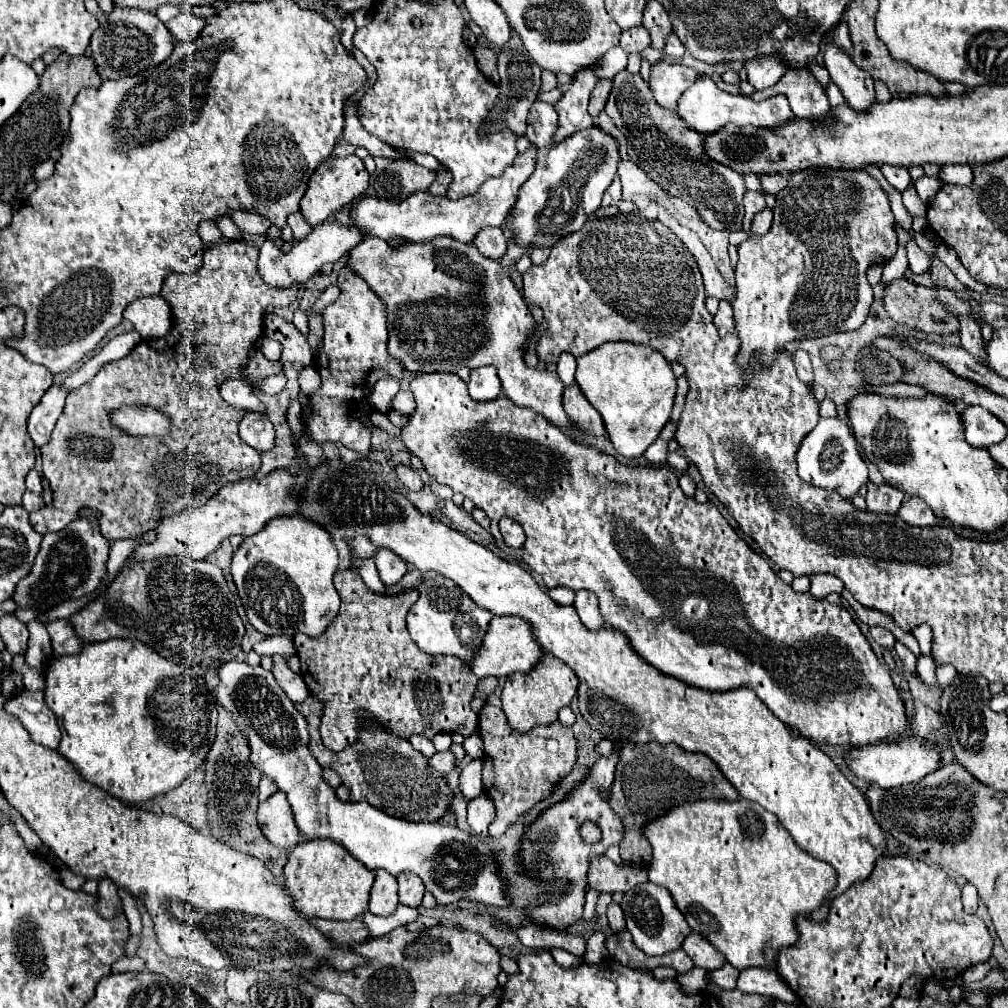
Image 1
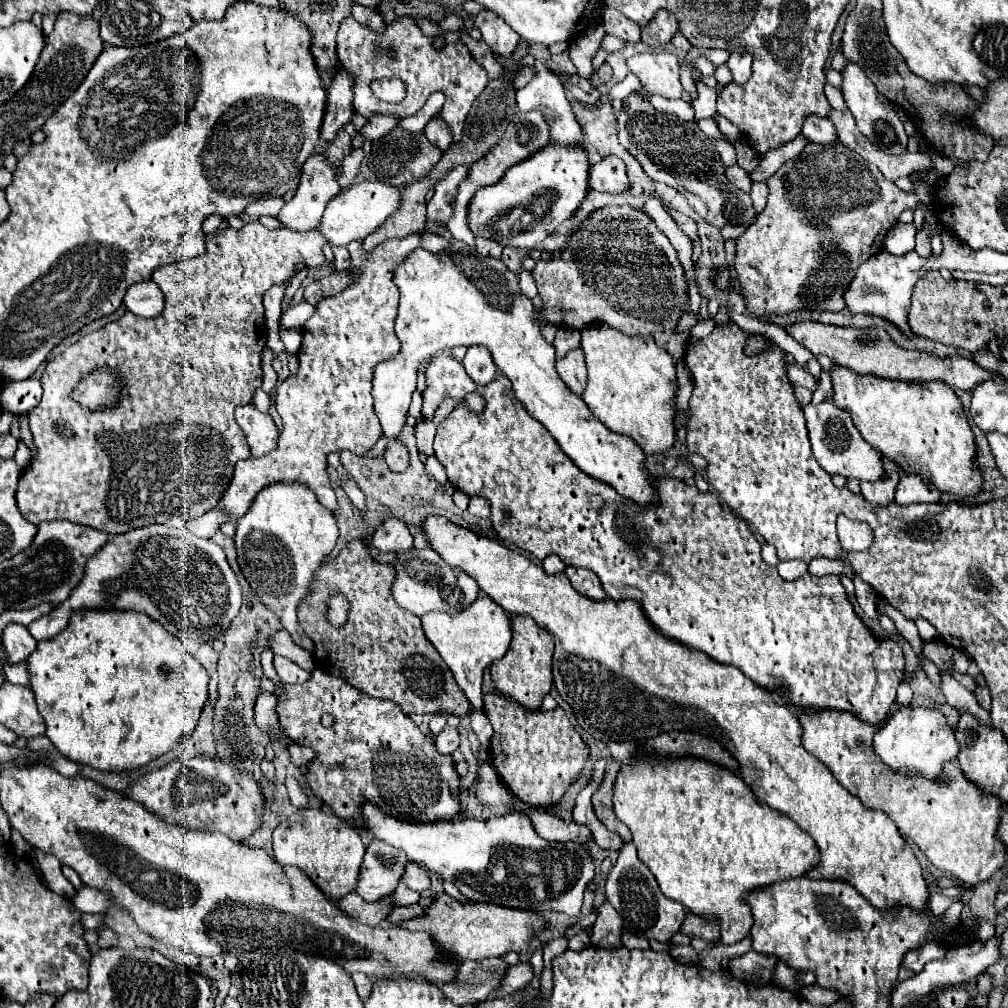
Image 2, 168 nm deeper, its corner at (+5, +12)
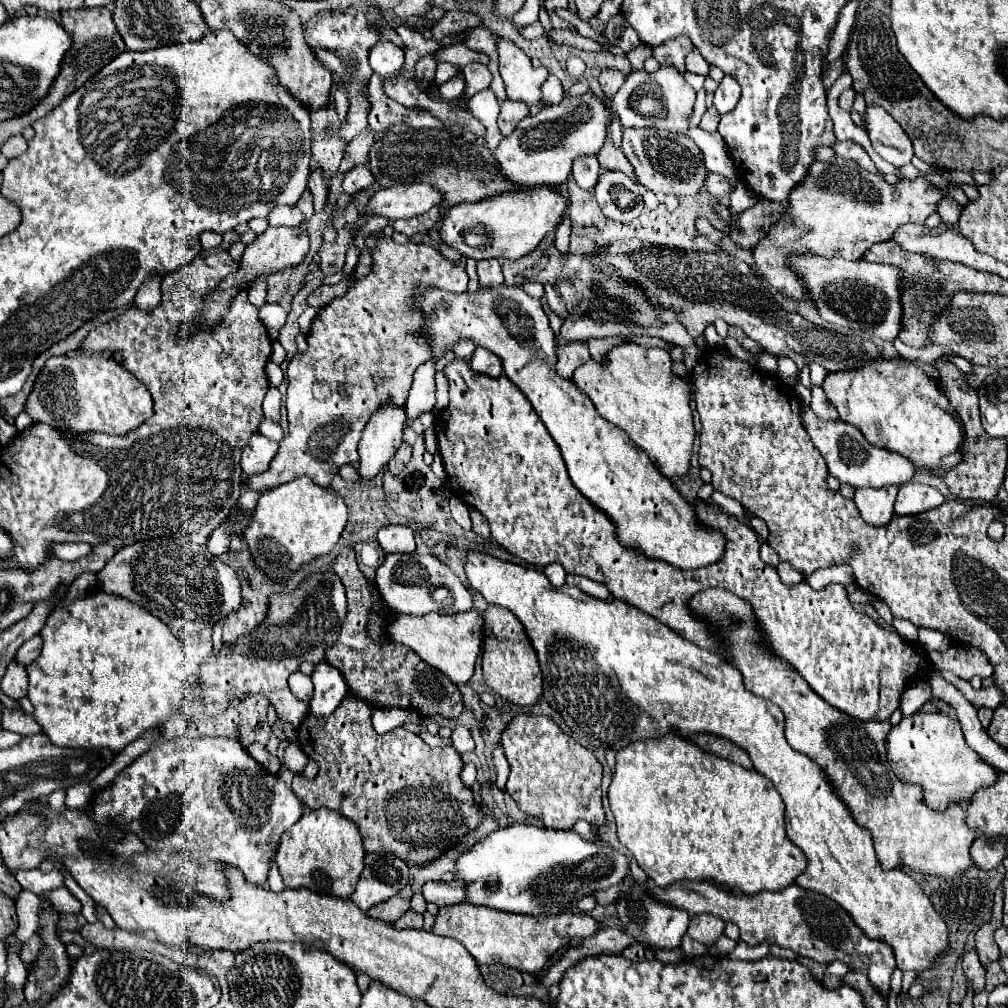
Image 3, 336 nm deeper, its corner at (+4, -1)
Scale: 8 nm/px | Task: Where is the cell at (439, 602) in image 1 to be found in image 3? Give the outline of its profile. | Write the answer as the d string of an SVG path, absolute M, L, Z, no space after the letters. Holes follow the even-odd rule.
M387 554L377 568L377 588L393 612L457 614L473 608L473 598L447 564L429 554Z

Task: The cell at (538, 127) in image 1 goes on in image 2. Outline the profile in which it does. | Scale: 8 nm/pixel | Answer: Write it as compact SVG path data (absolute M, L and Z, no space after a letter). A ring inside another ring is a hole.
M540 61L534 63L534 69L536 69L536 77L526 85L522 87L518 93L516 93L516 101L518 101L518 109L520 111L532 111L532 109L542 109L546 113L550 113L550 139L554 143L560 143L560 145L584 145L582 141L582 129L572 113L572 107L566 99L566 93L564 93L564 87L560 83L560 79L548 71L548 67Z

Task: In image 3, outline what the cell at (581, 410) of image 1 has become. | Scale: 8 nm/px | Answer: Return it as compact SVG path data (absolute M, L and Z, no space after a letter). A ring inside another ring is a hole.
M575 340L575 342L567 342L567 344L557 346L557 358L559 358L559 362L557 362L559 376L571 378L575 368L591 358L589 348L587 348L587 340Z

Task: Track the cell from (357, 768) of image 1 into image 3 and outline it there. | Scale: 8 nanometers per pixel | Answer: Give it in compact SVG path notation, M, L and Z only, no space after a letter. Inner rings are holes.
M345 696L337 710L327 718L307 714L297 734L305 754L319 764L319 774L313 780L297 774L291 784L293 792L307 808L315 810L319 806L327 806L331 810L339 810L345 818L351 818L361 832L367 852L393 854L409 866L423 868L445 854L447 848L463 842L467 832L473 832L483 820L483 808L475 802L471 788L461 782L461 754L453 746L429 748L419 734L401 726L385 734L377 734L371 724L371 706L363 700Z

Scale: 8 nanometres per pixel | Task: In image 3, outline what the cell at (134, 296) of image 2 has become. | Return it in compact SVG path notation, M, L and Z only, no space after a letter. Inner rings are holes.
M151 274L149 278L147 278L147 282L143 282L141 286L139 286L139 294L135 296L135 306L139 306L141 310L151 310L153 306L157 306L159 304L159 298L161 298L161 280L163 280L163 276L161 274Z

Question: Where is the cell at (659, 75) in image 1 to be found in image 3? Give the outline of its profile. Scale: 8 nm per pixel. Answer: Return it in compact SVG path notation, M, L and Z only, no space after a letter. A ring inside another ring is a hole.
M661 66L655 72L637 70L627 76L625 84L613 96L613 108L625 128L659 128L677 134L689 130L689 116L695 104L695 90L683 80L683 74L673 66Z

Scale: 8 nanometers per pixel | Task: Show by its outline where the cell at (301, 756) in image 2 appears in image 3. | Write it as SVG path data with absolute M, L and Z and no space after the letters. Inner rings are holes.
M293 742L293 744L285 750L285 766L287 766L291 772L301 772L307 762L309 762L309 758L307 758L307 754L303 752L303 748L299 748L299 744Z

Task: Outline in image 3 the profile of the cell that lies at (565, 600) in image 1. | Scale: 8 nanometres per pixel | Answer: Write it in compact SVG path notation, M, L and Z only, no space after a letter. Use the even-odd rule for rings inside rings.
M553 562L553 564L547 564L545 568L543 568L543 572L545 572L545 576L555 584L555 586L561 586L561 584L565 584L565 570L563 570L563 566L559 564L559 562Z

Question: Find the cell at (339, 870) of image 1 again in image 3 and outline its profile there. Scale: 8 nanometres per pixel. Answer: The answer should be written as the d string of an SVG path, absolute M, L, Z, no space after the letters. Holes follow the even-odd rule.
M319 808L305 812L299 822L283 832L275 862L287 888L309 888L321 896L349 898L363 872L363 858L365 848L357 826L333 810Z

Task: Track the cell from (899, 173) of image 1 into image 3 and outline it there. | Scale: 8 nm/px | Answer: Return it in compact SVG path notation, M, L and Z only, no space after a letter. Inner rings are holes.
M879 106L867 108L865 128L869 132L871 146L889 164L901 168L913 158L913 144L903 128Z

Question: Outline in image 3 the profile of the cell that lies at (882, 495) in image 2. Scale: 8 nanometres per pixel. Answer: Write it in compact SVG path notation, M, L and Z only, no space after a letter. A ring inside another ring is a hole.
M899 486L885 488L857 488L853 502L859 508L859 514L865 522L873 526L885 526L893 518L893 504L897 498Z

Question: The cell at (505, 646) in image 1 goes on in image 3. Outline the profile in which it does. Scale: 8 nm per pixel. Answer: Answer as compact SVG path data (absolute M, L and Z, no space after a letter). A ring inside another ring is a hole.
M477 610L459 612L451 616L439 612L431 612L423 616L395 612L391 614L391 620L385 626L385 634L389 640L417 652L423 662L441 670L455 684L469 682L469 678L473 676L475 658L483 648L483 620Z

